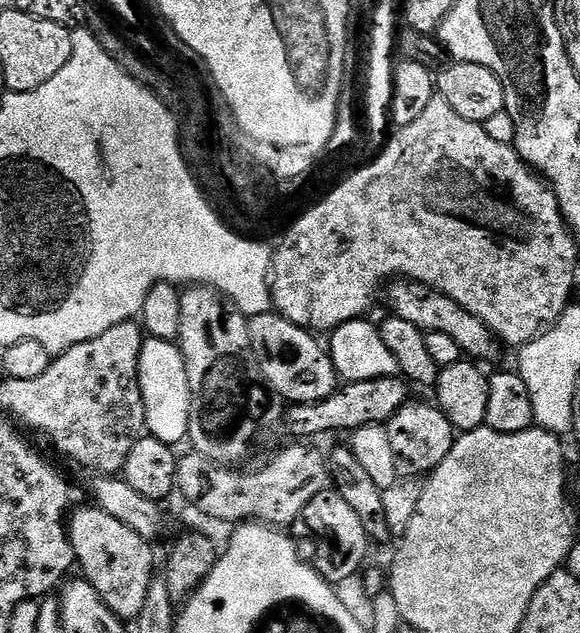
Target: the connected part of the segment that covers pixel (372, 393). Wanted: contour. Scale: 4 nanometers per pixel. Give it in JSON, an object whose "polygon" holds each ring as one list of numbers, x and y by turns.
{"polygon":[[403,377,362,380,341,385,326,400,321,402,298,402,289,405,286,410,288,430,296,440,316,440,319,434,327,430,345,430,351,432,364,426,387,423,410,400,410,386]]}

